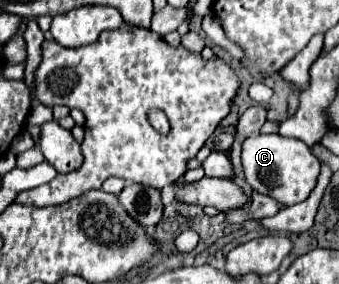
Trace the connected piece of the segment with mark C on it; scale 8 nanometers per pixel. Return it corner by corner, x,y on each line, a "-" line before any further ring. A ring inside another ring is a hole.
277,133
247,137
247,141
243,143
241,159
245,169
245,179
251,185
251,189
261,195
273,197
277,203
285,207
305,201
317,185
319,161
311,153
311,149
303,145
303,141
279,137

